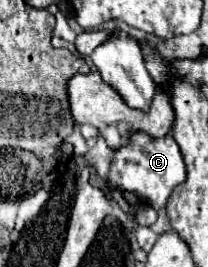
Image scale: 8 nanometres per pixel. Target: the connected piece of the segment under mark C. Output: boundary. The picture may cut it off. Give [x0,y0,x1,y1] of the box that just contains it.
[108,133,186,209]

